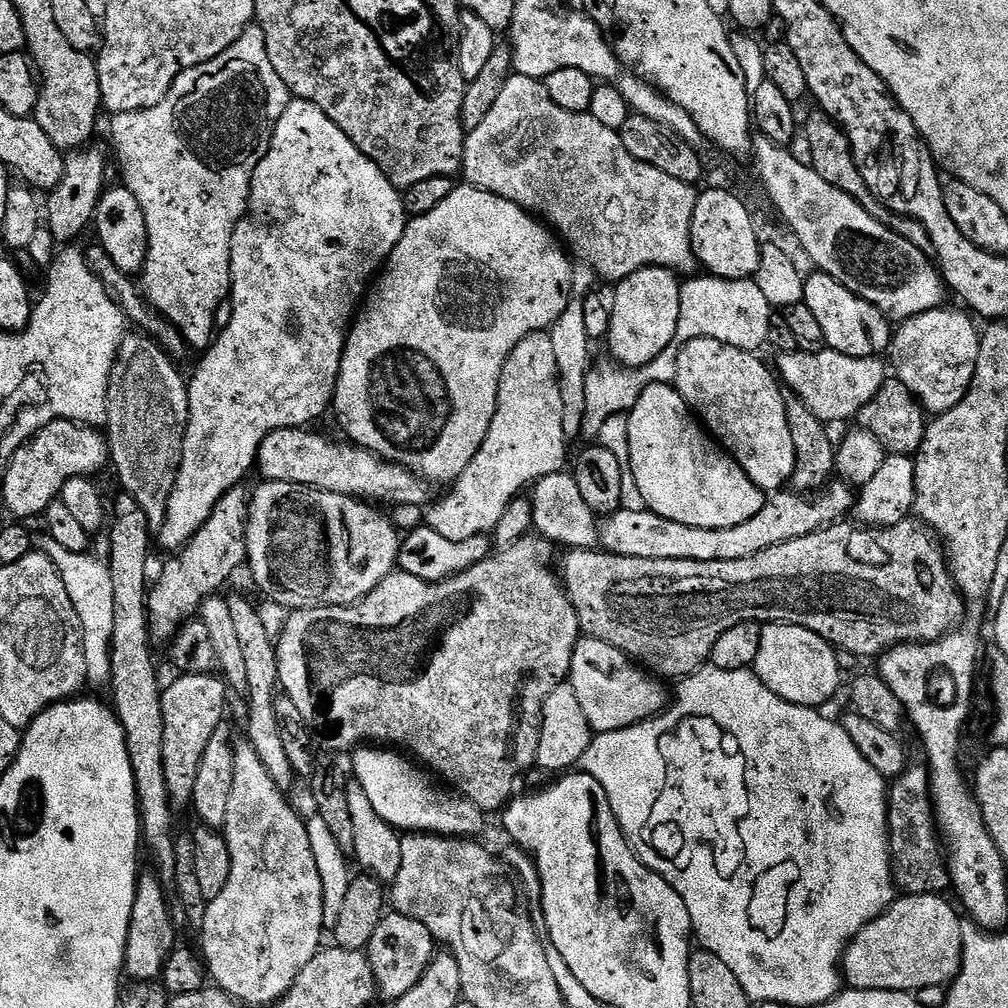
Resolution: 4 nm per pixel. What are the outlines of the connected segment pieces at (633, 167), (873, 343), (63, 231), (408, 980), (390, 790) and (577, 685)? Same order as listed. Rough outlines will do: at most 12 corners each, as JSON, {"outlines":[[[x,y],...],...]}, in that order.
{"outlines":[[[514,74],[462,176],[604,280],[692,274],[697,189]],[[824,272],[805,279],[803,303],[827,347],[883,357],[888,317]],[[96,146],[65,155],[46,196],[46,232],[71,245],[93,227],[108,164]],[[395,910],[366,955],[381,997],[401,1000],[423,978],[438,941]],[[384,746],[350,768],[374,810],[404,834],[479,837],[485,813],[439,792]],[[592,636],[570,683],[596,734],[670,703],[657,677]]]}

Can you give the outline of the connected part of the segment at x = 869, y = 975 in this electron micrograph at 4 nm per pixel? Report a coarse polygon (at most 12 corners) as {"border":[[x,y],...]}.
{"border":[[904,894],[844,954],[851,989],[951,985],[964,924],[940,894]]}

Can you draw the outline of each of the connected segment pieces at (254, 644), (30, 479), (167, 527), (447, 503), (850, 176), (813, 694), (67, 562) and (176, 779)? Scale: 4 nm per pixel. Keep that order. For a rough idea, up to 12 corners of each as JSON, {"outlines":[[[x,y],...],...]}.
{"outlines":[[[227,597],[246,661],[247,743],[282,789],[298,780],[276,717],[276,640]],[[55,420],[14,454],[4,500],[28,522],[110,464],[95,427]],[[289,99],[188,380],[175,554],[336,397],[401,189]],[[554,342],[514,346],[486,442],[427,509],[452,542],[565,471]],[[809,115],[812,169],[875,220],[931,253],[926,226],[894,214],[862,182],[844,133]],[[766,624],[754,671],[778,698],[819,709],[840,688],[837,649]],[[66,550],[50,557],[82,622],[87,683],[112,678],[114,582],[103,559]],[[177,675],[162,698],[162,766],[173,809],[194,798],[222,726],[219,675]]]}

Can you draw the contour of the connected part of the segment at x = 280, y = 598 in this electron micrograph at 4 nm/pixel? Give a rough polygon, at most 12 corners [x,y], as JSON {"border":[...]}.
{"border":[[264,480],[247,571],[284,610],[359,604],[402,541],[371,503]]}

